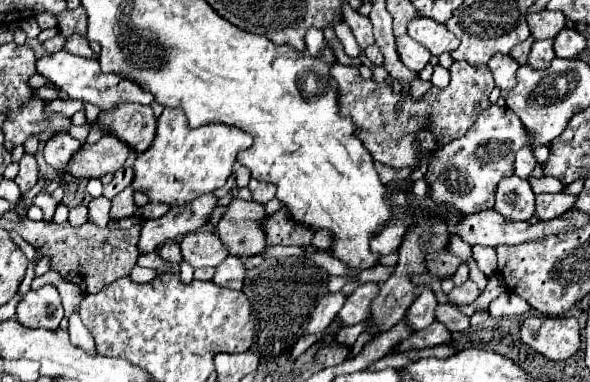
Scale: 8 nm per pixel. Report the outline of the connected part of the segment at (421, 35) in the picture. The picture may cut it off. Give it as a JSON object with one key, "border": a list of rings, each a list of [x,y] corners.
{"border":[[[416,17],[408,23],[408,31],[406,31],[414,41],[418,41],[420,45],[424,45],[432,55],[440,55],[446,51],[452,51],[454,47],[458,47],[458,39],[446,29],[446,25],[434,23],[434,19],[428,17]]]}

